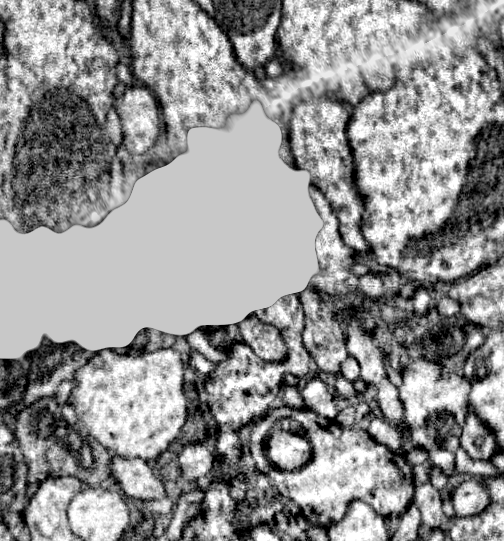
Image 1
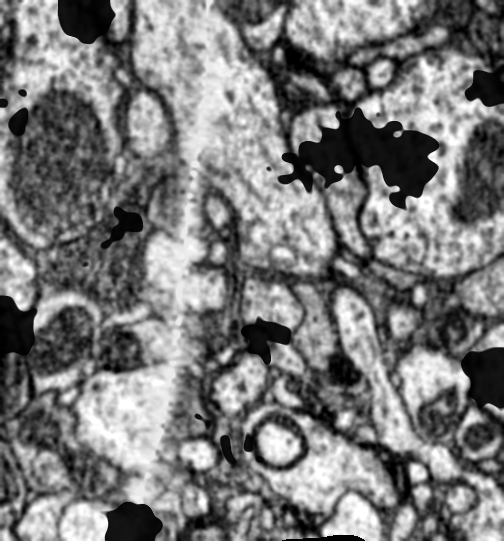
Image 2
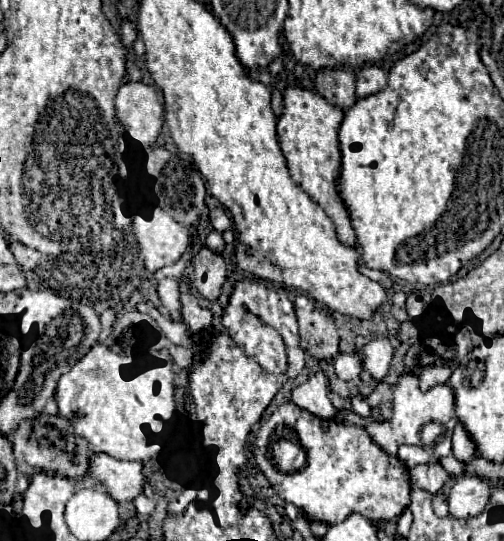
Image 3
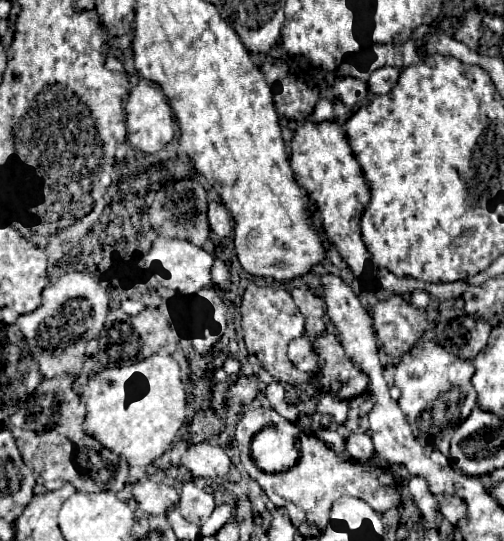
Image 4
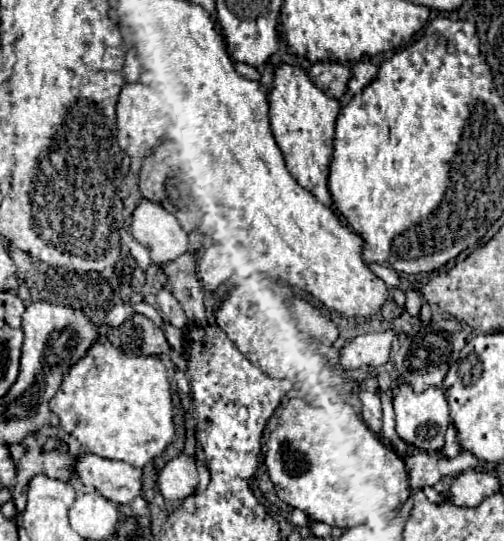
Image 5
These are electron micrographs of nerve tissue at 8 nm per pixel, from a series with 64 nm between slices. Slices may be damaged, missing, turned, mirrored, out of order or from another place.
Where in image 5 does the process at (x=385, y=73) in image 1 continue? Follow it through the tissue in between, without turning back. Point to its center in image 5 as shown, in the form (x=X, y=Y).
(x=363, y=72)

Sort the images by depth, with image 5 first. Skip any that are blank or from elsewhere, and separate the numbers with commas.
5, 3, 1, 2, 4

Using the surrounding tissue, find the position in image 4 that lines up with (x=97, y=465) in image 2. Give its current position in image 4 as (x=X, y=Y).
(x=98, y=458)

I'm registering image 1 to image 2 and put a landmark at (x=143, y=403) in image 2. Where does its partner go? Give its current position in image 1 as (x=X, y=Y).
(x=148, y=392)

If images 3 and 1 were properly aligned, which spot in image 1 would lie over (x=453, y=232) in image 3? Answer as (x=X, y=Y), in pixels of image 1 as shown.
(x=459, y=229)

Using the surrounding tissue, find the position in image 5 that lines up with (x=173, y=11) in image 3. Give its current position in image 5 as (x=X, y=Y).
(x=169, y=6)

